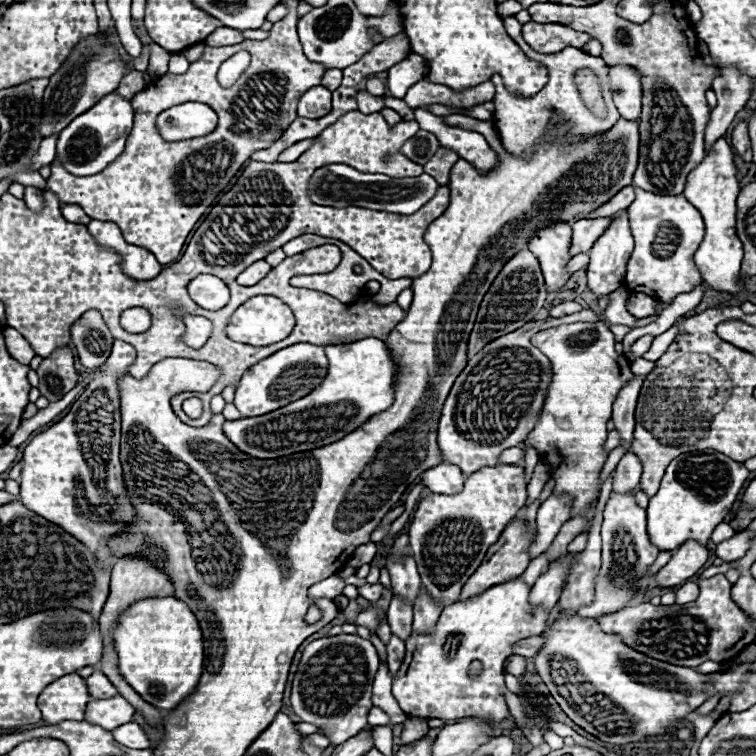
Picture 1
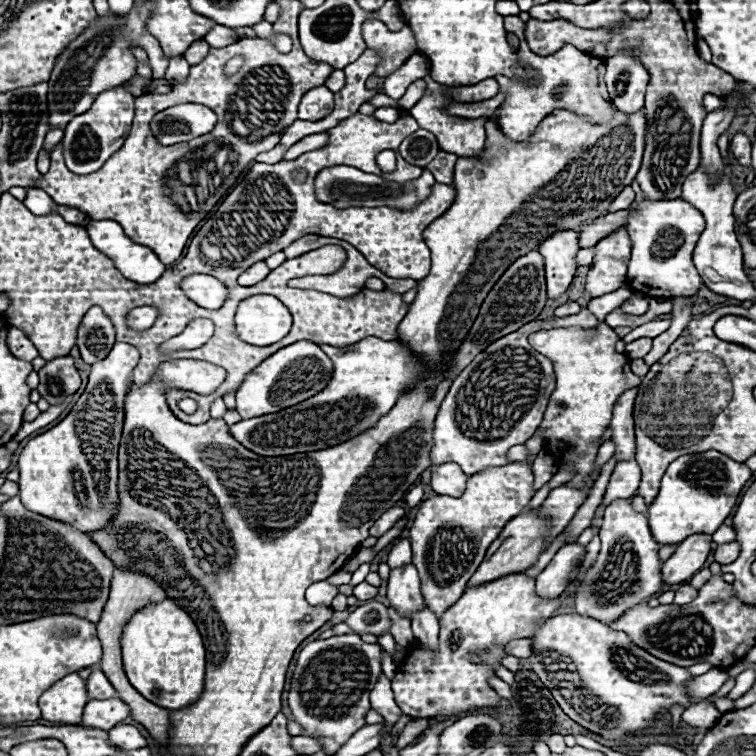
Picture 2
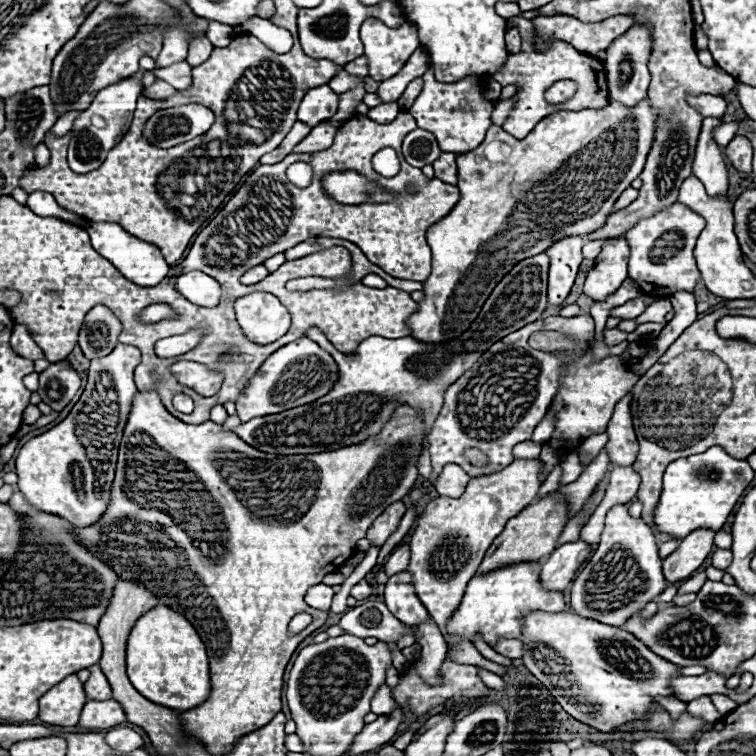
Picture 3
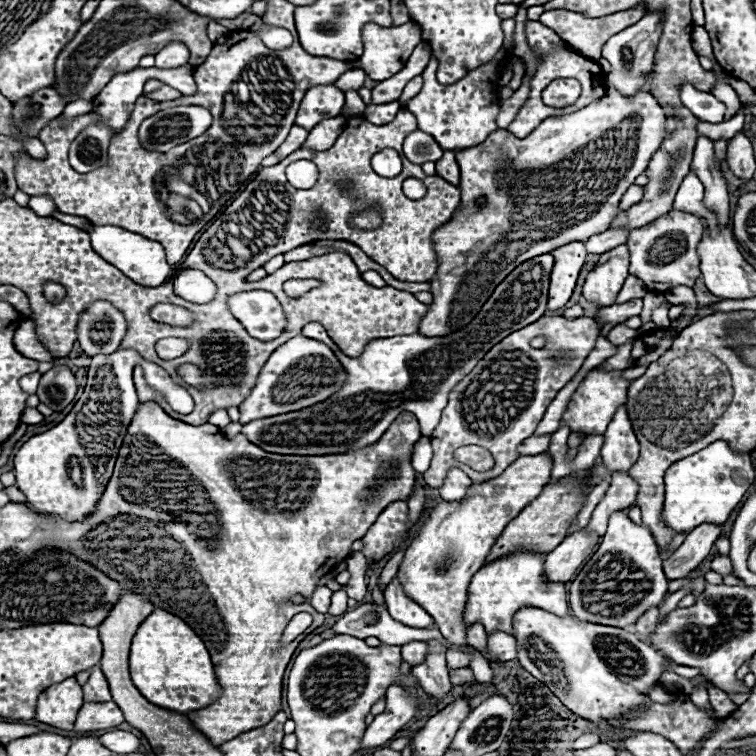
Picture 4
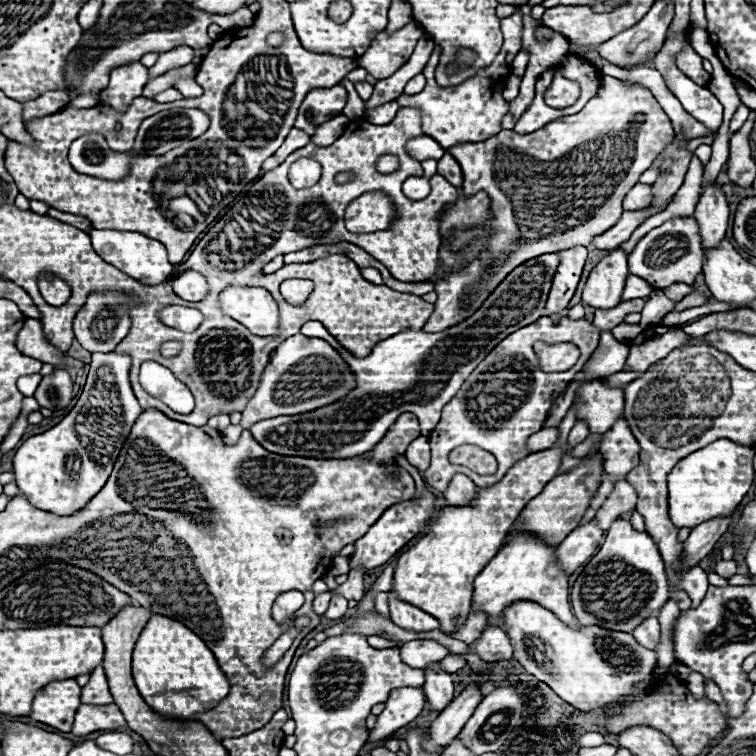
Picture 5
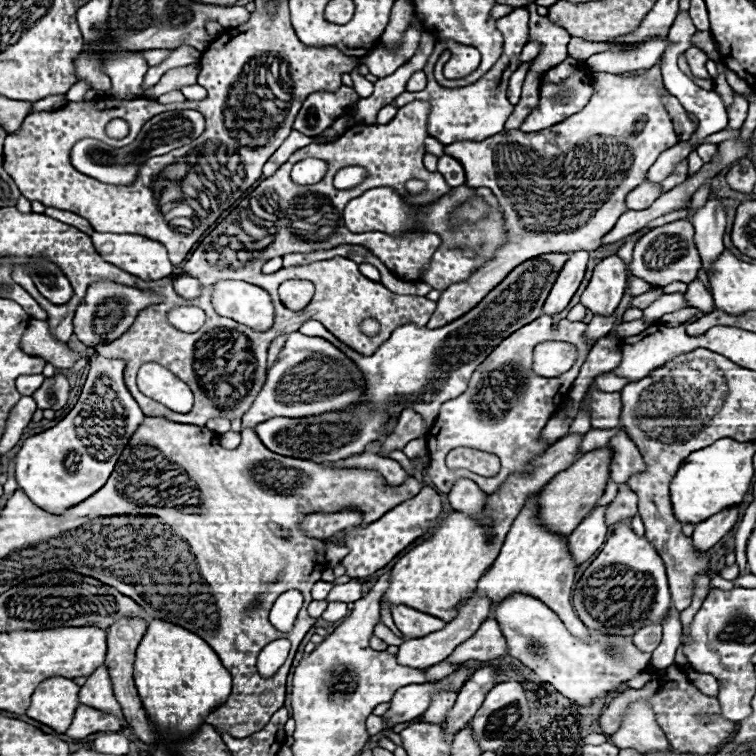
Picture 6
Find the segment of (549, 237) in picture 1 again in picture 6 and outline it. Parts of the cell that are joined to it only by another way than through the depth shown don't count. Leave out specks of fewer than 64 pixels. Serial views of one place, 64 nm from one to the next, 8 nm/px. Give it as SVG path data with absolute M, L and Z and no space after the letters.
M570 252L570 260L562 268L556 284L552 286L552 290L544 302L544 308L542 308L544 314L554 316L568 306L570 298L574 296L574 292L578 290L582 278L584 278L586 264L588 264L588 252Z

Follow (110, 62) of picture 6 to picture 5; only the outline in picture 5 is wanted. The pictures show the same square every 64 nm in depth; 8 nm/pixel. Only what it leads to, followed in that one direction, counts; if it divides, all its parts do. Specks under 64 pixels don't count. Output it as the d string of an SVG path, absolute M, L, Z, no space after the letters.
M140 62L118 66L110 72L110 84L100 92L100 102L114 110L126 110L128 104L142 96L142 88L149 80L149 69Z

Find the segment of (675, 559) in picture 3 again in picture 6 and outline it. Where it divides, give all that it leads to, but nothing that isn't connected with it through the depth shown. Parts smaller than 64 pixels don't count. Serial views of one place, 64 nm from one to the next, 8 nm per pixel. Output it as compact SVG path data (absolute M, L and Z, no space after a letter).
M730 506L710 518L706 518L704 522L696 524L696 530L692 534L694 546L702 552L710 550L718 540L722 540L738 522L738 506Z

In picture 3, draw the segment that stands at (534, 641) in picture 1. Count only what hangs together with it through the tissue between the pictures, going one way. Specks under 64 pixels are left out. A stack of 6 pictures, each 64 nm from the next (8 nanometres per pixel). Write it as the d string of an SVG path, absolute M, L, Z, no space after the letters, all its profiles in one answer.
M502 638L494 644L494 650L510 660L514 658L520 658L522 656L522 642L516 640L516 638Z

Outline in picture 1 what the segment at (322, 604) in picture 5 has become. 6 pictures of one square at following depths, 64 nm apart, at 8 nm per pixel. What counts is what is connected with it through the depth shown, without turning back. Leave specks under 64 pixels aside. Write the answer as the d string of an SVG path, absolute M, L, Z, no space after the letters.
M334 574L334 576L330 576L330 578L326 578L326 580L322 580L322 582L318 582L318 584L314 584L310 590L308 590L308 596L312 598L312 600L316 600L316 598L336 598L336 596L340 596L342 594L342 588L344 588L346 584Z

